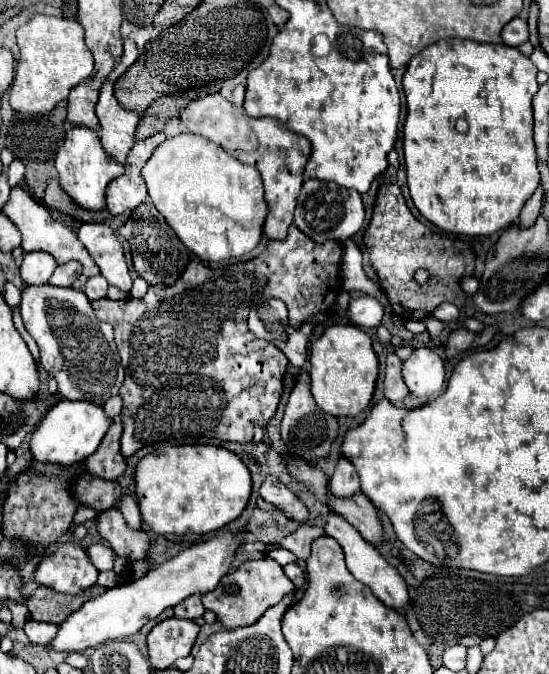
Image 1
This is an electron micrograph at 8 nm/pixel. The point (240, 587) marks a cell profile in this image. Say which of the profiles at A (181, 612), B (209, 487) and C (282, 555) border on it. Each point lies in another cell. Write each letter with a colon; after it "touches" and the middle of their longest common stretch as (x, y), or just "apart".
A: touches (202, 602)
B: apart
C: touches (273, 560)

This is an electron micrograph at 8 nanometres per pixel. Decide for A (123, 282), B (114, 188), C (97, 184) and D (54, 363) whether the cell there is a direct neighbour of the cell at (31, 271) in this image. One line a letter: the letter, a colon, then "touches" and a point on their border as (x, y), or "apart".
A: apart
B: apart
C: apart
D: touches (35, 284)

